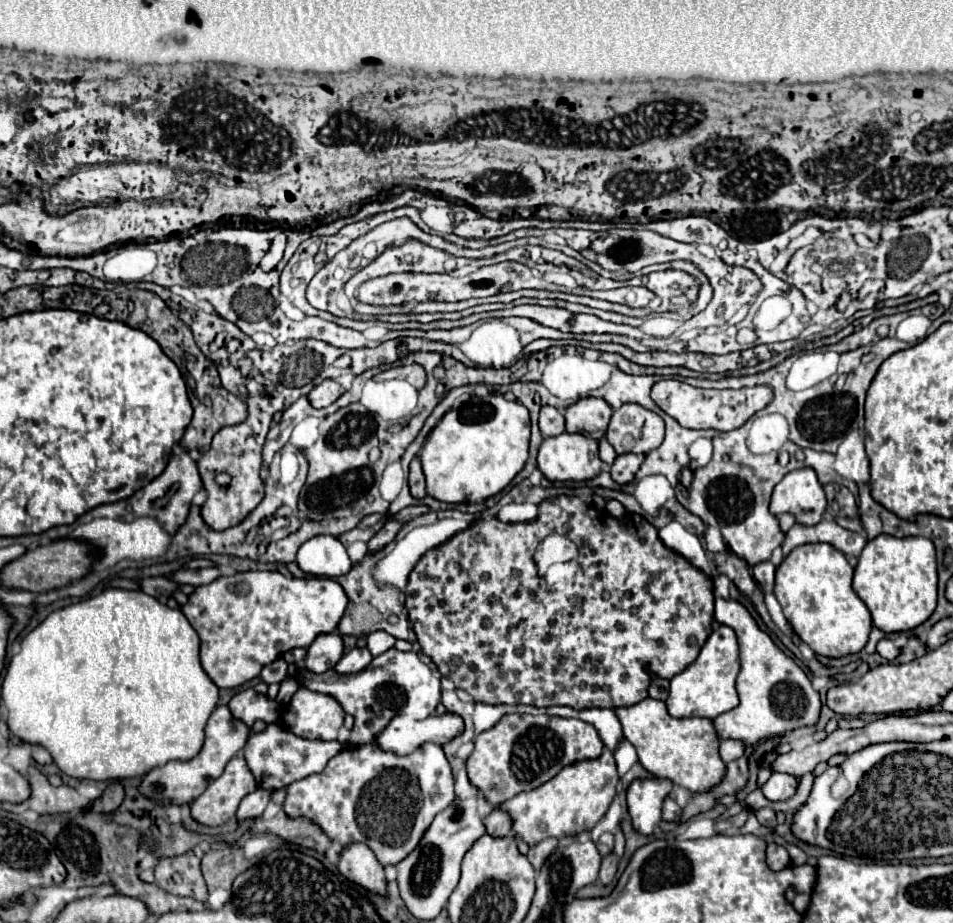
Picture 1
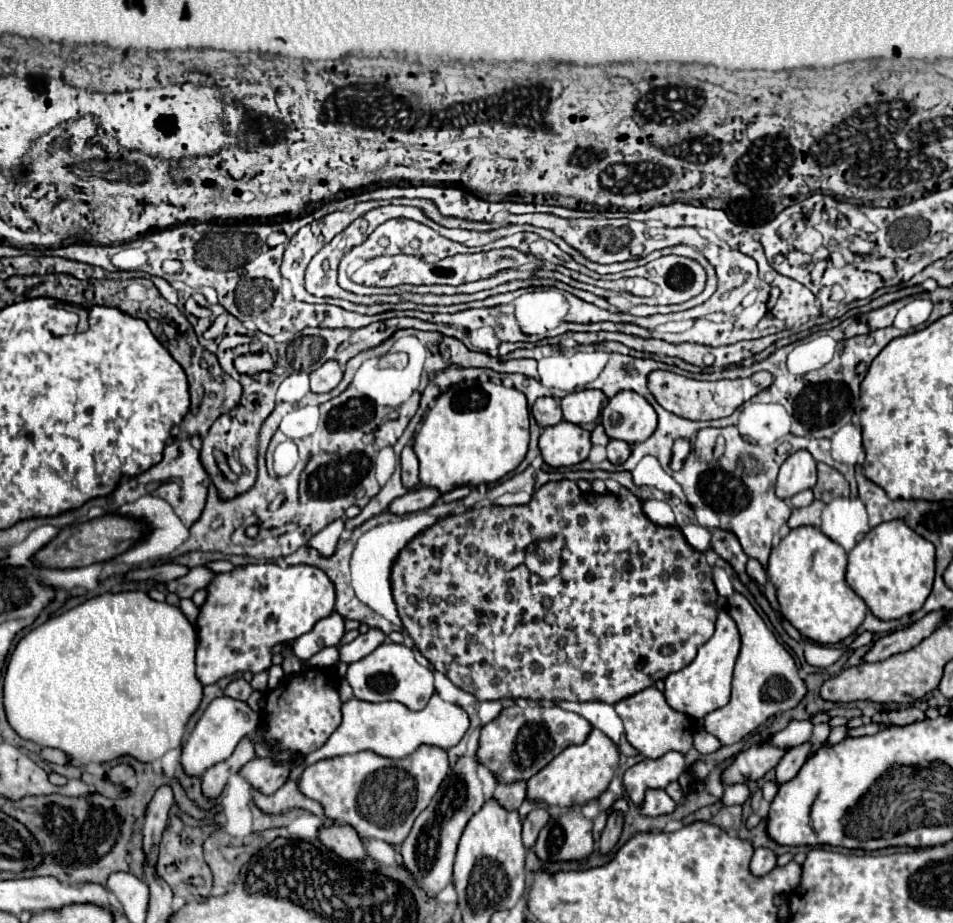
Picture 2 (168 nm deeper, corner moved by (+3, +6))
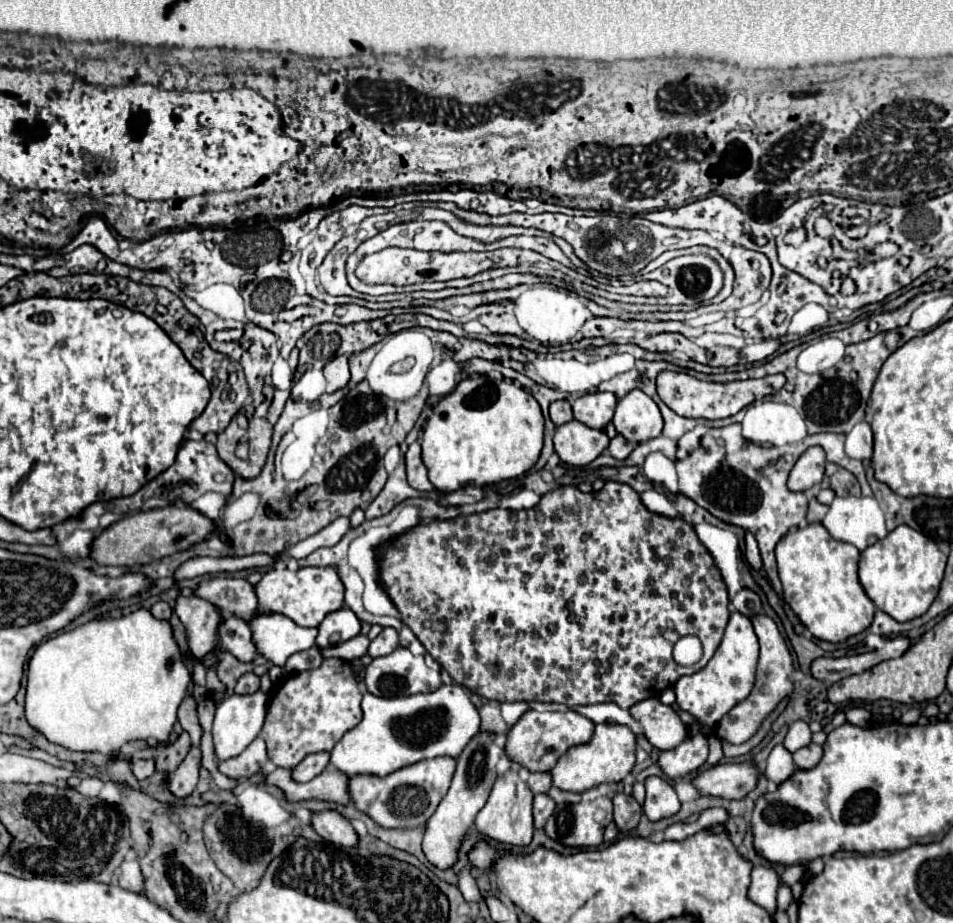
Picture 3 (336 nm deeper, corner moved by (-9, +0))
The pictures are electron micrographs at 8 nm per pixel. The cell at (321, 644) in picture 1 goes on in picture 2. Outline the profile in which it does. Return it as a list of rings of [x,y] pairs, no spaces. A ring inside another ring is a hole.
[[[332,612],[328,618],[322,618],[314,624],[314,628],[294,640],[294,656],[312,658],[326,646],[338,646],[344,636],[344,620],[338,612]]]

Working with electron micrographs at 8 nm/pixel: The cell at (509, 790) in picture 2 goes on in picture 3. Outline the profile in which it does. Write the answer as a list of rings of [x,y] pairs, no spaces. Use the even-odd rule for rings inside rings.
[[[532,772],[528,778],[528,786],[534,794],[548,792],[552,786],[552,774],[550,772]]]

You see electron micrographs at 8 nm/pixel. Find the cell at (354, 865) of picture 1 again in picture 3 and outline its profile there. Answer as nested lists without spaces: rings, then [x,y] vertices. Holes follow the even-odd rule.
[[[322,810],[312,814],[312,828],[328,842],[352,848],[358,844],[358,834],[350,822],[334,810]]]

